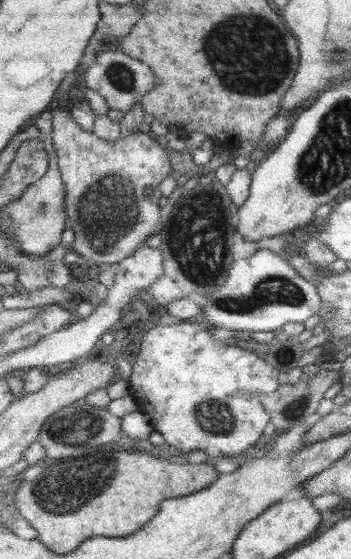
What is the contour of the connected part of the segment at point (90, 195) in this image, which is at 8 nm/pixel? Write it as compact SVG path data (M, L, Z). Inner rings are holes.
M55 110L52 111L51 137L65 185L67 227L75 233L71 249L88 260L89 265L115 266L134 255L134 251L144 245L151 235L161 231L163 209L158 204L162 197L160 185L170 175L172 167L164 145L156 140L155 135L137 132L121 135L115 141L105 141L91 131L85 131L70 112ZM149 187L153 191L151 197L145 196L145 189Z

